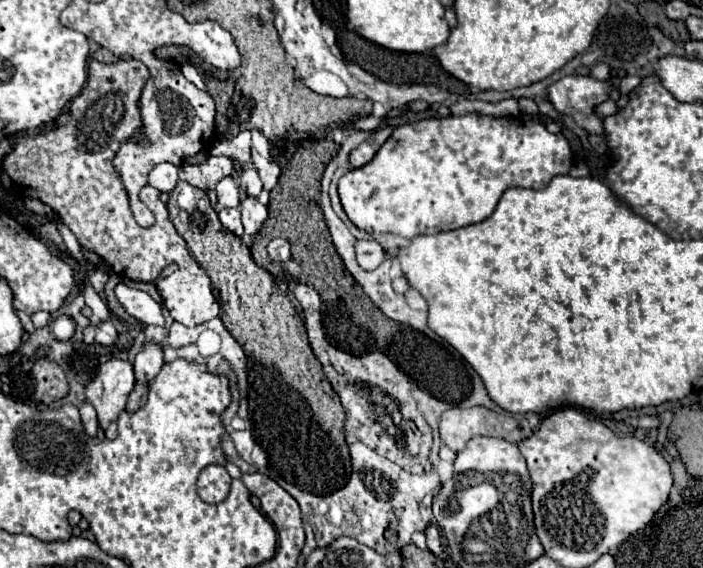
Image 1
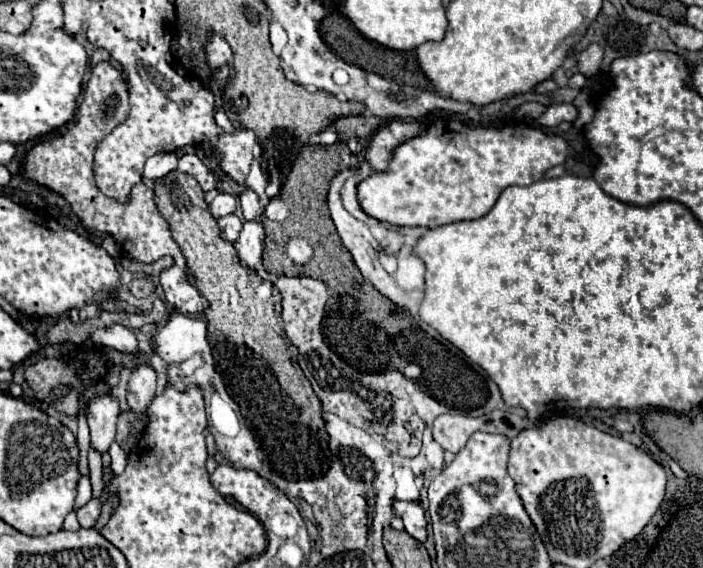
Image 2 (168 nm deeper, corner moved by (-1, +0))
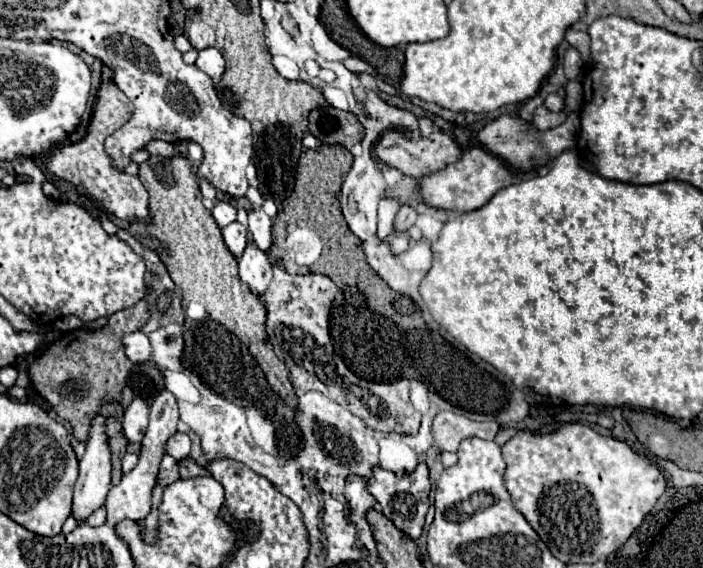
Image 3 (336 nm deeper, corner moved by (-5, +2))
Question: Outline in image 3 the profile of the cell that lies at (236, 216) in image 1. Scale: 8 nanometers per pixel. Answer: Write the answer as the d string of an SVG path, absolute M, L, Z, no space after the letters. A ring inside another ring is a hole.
M234 221L234 223L230 223L230 225L226 225L222 229L222 237L224 237L226 247L236 257L240 257L242 251L244 251L244 247L246 247L246 243L248 243L248 229L244 225L240 225L238 221Z

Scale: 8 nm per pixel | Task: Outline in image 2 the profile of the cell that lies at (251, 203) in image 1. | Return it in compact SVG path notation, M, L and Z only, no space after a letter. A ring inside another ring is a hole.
M244 221L238 241L234 243L238 259L250 271L258 271L264 251L264 227L260 221Z

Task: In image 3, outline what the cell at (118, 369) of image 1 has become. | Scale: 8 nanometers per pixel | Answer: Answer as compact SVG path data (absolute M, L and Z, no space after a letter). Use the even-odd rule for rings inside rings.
M98 413L94 419L92 419L92 427L90 427L90 437L86 441L86 453L84 457L80 459L80 477L76 481L76 487L74 487L74 507L72 507L72 515L78 519L78 521L86 521L86 517L96 511L100 505L104 505L106 501L106 495L112 487L110 483L110 471L112 471L112 451L110 451L110 445L108 445L108 435L106 435L106 417L102 413Z

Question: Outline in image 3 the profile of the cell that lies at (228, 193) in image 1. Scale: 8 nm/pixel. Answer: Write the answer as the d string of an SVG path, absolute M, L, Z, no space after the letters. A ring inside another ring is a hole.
M218 201L216 207L212 209L212 215L220 227L226 227L228 223L236 221L236 207L228 201Z

